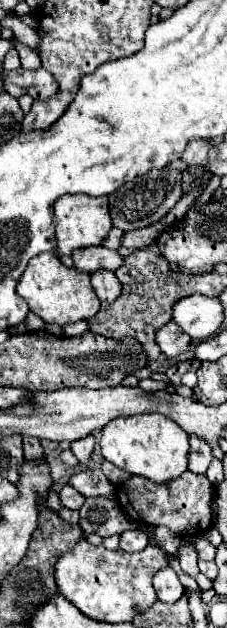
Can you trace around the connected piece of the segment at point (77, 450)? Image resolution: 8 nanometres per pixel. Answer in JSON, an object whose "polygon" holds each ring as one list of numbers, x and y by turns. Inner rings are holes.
{"polygon":[[86,436,86,438,80,438,78,442,72,442,72,452,74,456,80,460,80,464,88,466,90,464,90,456,92,456,92,450,94,450,94,436]]}

